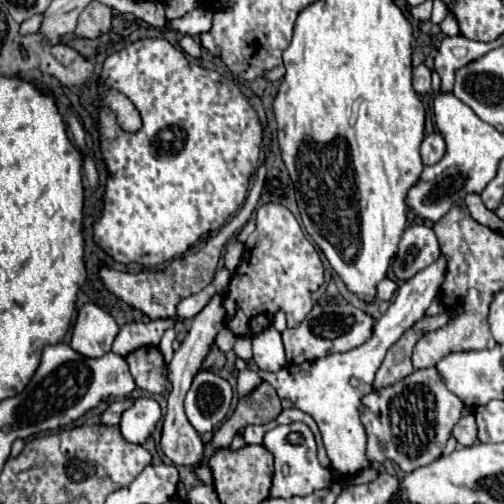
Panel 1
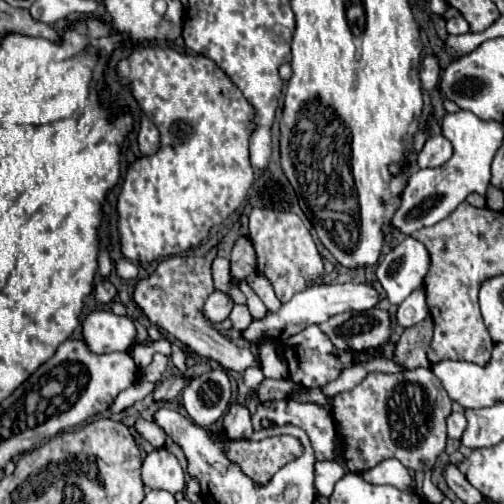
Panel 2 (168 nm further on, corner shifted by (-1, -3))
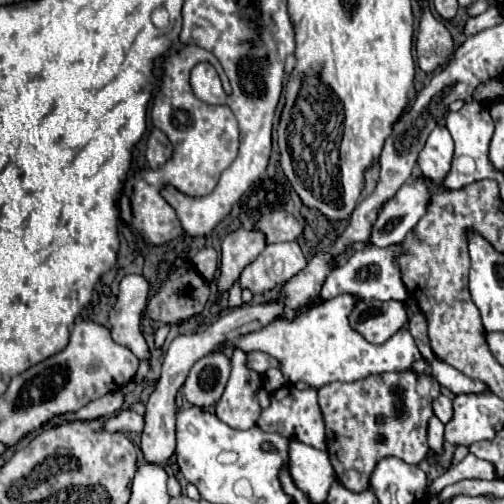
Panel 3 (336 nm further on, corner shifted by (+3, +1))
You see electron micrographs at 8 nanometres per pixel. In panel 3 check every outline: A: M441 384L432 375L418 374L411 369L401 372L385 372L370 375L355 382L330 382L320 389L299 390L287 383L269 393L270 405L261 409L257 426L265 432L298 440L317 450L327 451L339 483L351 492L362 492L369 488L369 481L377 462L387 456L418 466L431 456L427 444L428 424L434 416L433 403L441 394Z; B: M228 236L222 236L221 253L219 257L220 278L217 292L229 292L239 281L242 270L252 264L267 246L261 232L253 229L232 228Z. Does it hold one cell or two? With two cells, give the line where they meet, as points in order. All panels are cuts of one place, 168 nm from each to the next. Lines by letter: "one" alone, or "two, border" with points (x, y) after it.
A: two, border (317, 389), (316, 394), (324, 423), (324, 439), (327, 450)
B: one

